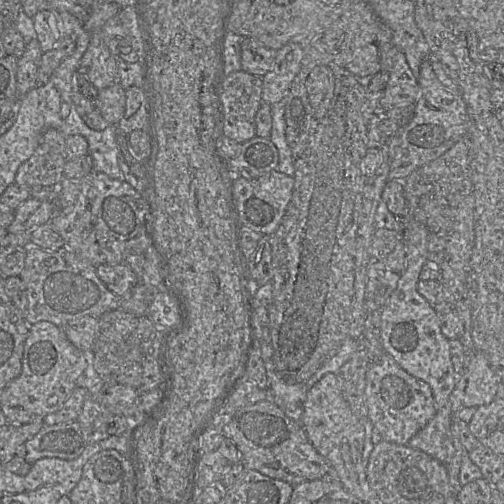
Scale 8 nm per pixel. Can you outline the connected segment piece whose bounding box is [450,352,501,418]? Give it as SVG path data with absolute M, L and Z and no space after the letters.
M476 352L459 375L457 384L450 394L453 417L458 418L458 413L463 408L490 404L496 399L500 383L499 376L493 372L485 356Z

